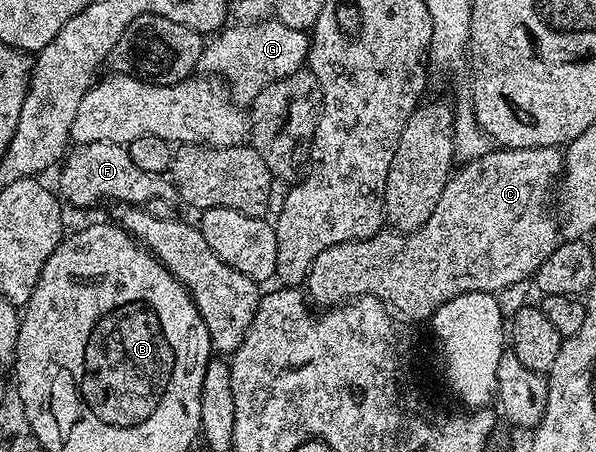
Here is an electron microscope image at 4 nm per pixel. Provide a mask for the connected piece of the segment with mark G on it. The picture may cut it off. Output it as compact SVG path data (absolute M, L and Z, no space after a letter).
M275 21L240 23L223 28L200 54L200 67L219 77L230 88L232 100L250 105L260 98L262 89L290 73L301 70L308 61L309 32L290 29Z

